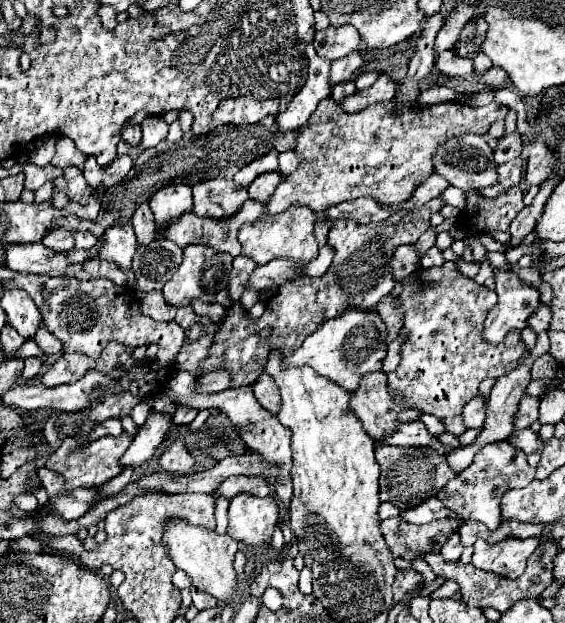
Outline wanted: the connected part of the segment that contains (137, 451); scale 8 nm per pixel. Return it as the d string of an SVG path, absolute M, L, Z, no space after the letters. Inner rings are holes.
M150 412L144 428L138 430L130 448L120 458L120 466L136 468L136 466L142 466L148 458L152 458L164 440L170 420L172 420L172 416L152 416L152 412Z

